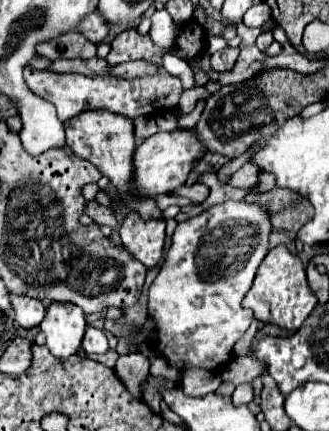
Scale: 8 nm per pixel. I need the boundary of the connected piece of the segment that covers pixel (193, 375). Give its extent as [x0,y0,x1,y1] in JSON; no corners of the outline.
[181,367,222,397]

